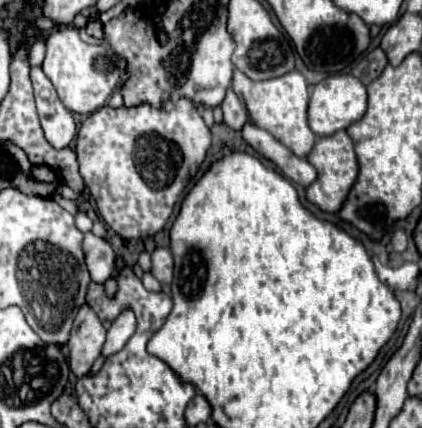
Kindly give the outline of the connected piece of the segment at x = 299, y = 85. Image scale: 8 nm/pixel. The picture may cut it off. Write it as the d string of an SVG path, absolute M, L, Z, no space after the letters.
M234 69L232 91L238 97L242 97L242 101L246 103L246 109L250 113L250 123L254 123L256 127L274 135L294 155L306 157L310 153L310 149L314 147L316 135L312 133L312 129L308 125L308 115L306 115L308 85L306 85L306 79L304 79L302 73L288 71L282 77L274 77L274 79L266 79L266 81L252 81L242 71Z

